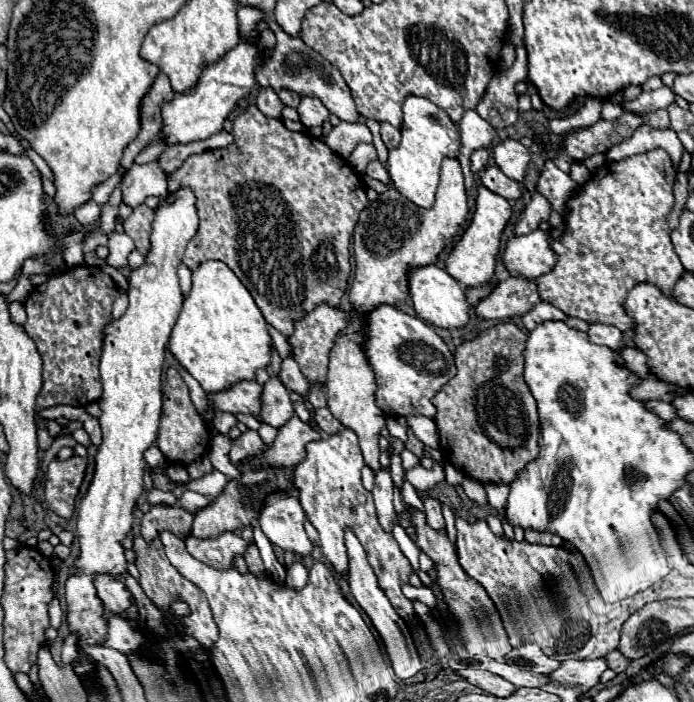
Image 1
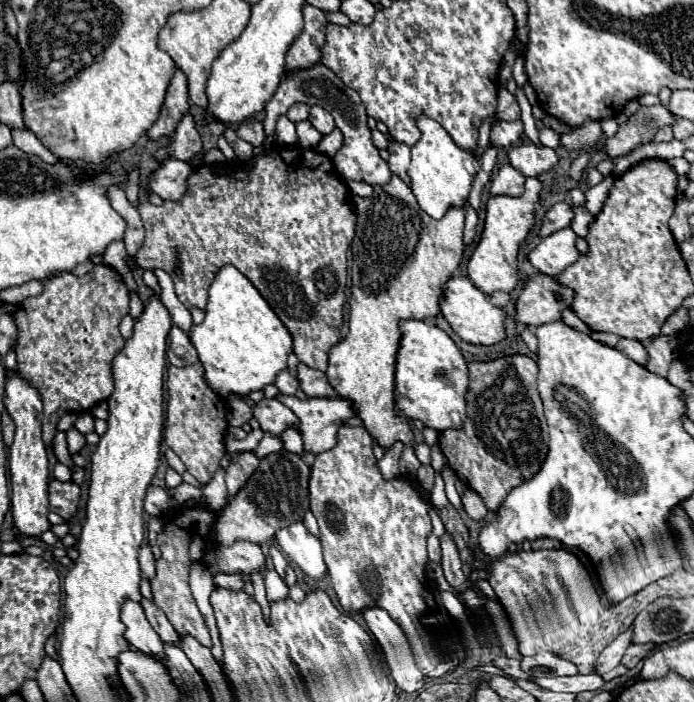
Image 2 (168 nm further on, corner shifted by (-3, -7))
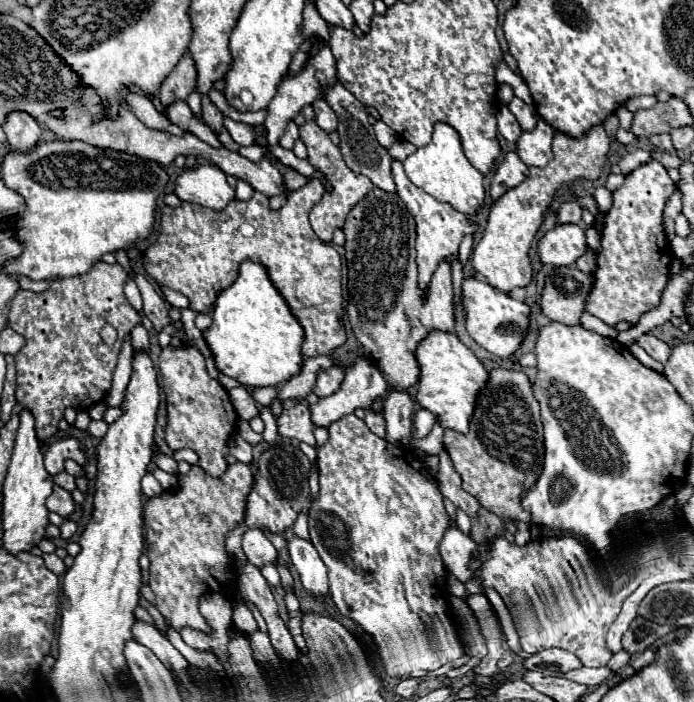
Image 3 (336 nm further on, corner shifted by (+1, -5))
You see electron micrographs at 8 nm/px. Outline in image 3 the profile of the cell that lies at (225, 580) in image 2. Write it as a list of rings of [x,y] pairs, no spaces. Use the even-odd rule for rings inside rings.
[[[269,564],[260,569],[261,574],[266,577],[270,586],[279,586],[281,584],[280,576],[275,564]]]

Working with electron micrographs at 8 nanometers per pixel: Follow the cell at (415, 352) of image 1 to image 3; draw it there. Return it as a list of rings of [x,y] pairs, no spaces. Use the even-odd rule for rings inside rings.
[[[430,329],[428,335],[418,343],[416,361],[420,367],[418,393],[414,397],[416,403],[422,409],[428,409],[430,413],[434,413],[438,417],[440,427],[466,433],[470,425],[470,413],[474,411],[478,389],[482,389],[488,377],[488,371],[484,369],[484,365],[454,333],[438,331],[438,329]]]

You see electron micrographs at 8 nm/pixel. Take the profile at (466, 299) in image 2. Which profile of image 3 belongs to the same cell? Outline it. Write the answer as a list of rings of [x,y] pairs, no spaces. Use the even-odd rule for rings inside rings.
[[[476,277],[464,279],[460,301],[466,313],[466,331],[480,347],[494,353],[496,357],[510,357],[520,347],[524,333],[528,331],[530,307],[526,303],[510,299],[506,293],[490,287],[486,281]]]

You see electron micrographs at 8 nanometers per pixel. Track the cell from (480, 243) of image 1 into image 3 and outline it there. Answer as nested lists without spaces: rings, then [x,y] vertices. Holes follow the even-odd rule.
[[[604,125],[592,127],[582,137],[568,137],[564,133],[556,133],[552,143],[554,159],[546,167],[530,167],[530,175],[518,187],[506,191],[500,199],[492,203],[484,235],[472,251],[474,271],[484,275],[486,281],[502,293],[508,293],[514,287],[526,287],[532,281],[528,249],[542,225],[544,213],[554,197],[554,191],[564,183],[572,183],[574,179],[596,179],[606,161],[608,149],[610,139],[604,131]]]

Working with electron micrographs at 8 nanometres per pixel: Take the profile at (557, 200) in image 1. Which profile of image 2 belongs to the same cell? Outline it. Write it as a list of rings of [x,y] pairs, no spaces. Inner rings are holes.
[[[574,207],[574,221],[572,221],[572,231],[578,237],[586,237],[586,231],[590,229],[590,223],[594,221],[594,217],[588,213],[586,207]]]

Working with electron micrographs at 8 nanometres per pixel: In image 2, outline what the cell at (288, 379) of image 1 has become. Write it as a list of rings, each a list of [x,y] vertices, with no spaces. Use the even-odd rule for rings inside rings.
[[[304,363],[298,365],[298,381],[300,381],[300,389],[308,397],[332,397],[334,395],[334,389],[330,387],[326,373],[314,371],[306,367]]]

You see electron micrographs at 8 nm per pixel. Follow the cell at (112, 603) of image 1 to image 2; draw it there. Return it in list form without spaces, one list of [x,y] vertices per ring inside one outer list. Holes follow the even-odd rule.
[[[126,601],[122,605],[122,623],[126,625],[124,637],[130,641],[130,645],[134,645],[136,649],[140,649],[146,655],[154,655],[158,659],[166,659],[164,643],[162,643],[160,635],[148,623],[140,603]]]

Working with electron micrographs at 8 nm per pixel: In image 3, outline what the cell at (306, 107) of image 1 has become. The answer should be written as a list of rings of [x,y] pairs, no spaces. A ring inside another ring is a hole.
[[[316,99],[316,101],[312,103],[312,107],[314,107],[314,113],[316,113],[314,121],[320,125],[320,129],[324,129],[324,131],[334,131],[336,125],[338,125],[338,119],[336,119],[334,111],[326,105],[326,101],[324,101],[324,99]]]

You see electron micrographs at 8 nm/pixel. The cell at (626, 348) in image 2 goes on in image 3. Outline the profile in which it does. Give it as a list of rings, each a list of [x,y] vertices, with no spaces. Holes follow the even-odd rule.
[[[642,335],[642,337],[638,339],[638,345],[640,345],[650,357],[654,357],[654,359],[660,361],[660,363],[666,363],[668,357],[670,357],[670,347],[668,347],[664,341],[660,341],[660,339],[652,337],[652,335]]]

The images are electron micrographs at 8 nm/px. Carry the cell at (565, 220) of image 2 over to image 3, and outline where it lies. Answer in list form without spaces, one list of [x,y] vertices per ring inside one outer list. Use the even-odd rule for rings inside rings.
[[[566,201],[558,209],[558,223],[582,223],[582,209],[576,201]]]

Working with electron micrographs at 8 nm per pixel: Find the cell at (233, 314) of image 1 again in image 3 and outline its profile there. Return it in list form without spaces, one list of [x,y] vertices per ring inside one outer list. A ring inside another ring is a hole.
[[[246,261],[240,265],[236,281],[218,295],[216,307],[212,311],[212,325],[204,329],[202,335],[214,355],[218,371],[228,377],[234,377],[238,383],[246,387],[268,387],[268,385],[276,387],[300,371],[302,363],[300,345],[304,339],[302,327],[290,313],[286,301],[282,301],[282,295],[274,289],[270,279],[266,277],[266,269],[258,263]]]

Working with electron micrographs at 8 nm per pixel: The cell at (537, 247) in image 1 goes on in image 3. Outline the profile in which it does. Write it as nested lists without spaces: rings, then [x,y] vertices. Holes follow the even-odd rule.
[[[556,225],[538,243],[538,255],[544,265],[564,267],[576,263],[576,259],[588,249],[584,229],[580,225]]]

